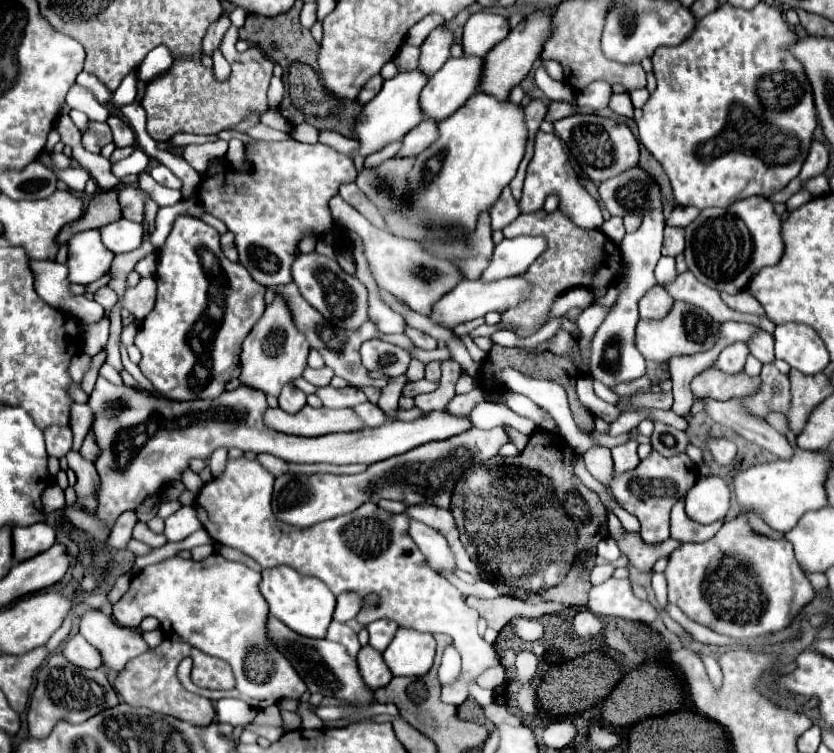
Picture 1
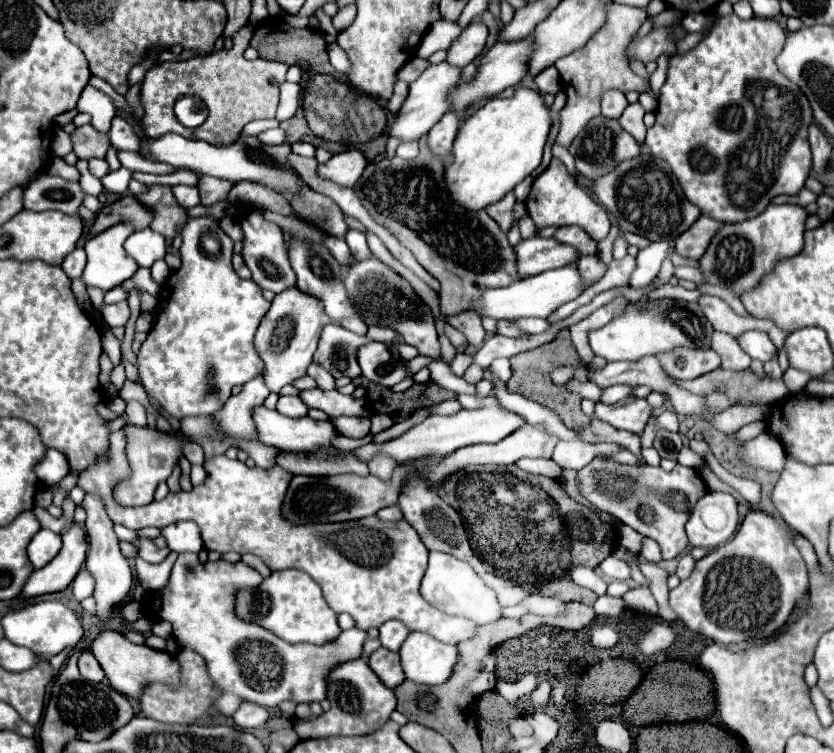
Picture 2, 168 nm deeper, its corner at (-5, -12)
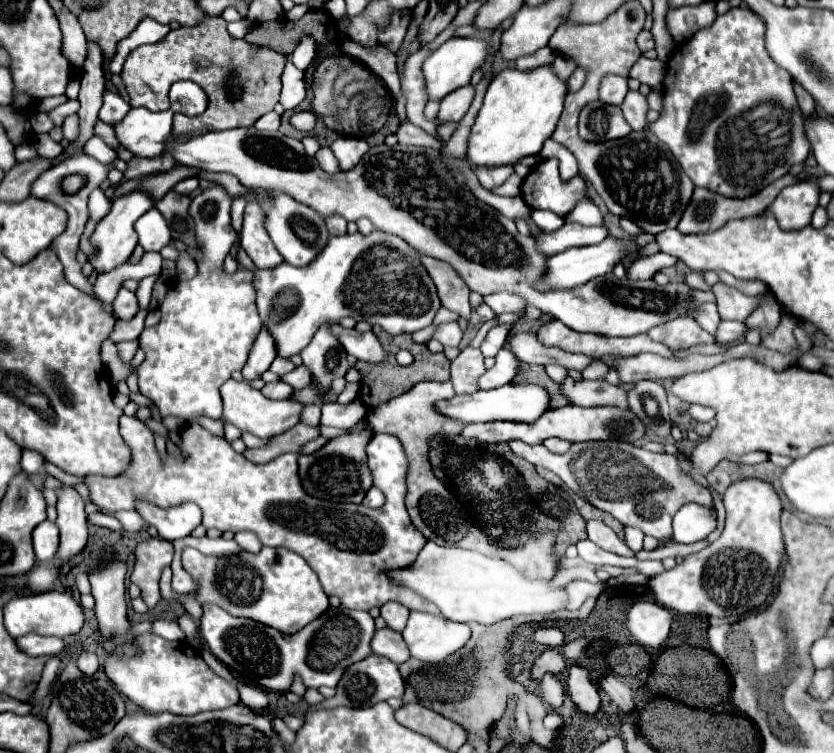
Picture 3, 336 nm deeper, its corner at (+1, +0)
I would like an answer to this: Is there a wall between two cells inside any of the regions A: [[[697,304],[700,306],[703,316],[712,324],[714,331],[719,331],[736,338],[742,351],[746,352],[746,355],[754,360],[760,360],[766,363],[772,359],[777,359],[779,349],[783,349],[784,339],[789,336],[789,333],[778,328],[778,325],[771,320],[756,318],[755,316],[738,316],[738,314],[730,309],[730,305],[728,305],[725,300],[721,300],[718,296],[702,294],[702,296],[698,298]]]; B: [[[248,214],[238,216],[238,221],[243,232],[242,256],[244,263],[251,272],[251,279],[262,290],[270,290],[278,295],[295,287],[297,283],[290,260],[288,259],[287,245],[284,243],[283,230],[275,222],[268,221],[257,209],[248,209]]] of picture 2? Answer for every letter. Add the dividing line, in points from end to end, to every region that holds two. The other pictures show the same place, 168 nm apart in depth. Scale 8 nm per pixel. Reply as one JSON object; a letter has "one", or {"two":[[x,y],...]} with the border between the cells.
{"A":{"two":[[736,338],[744,331],[760,330],[779,348]]},"B":"one"}

